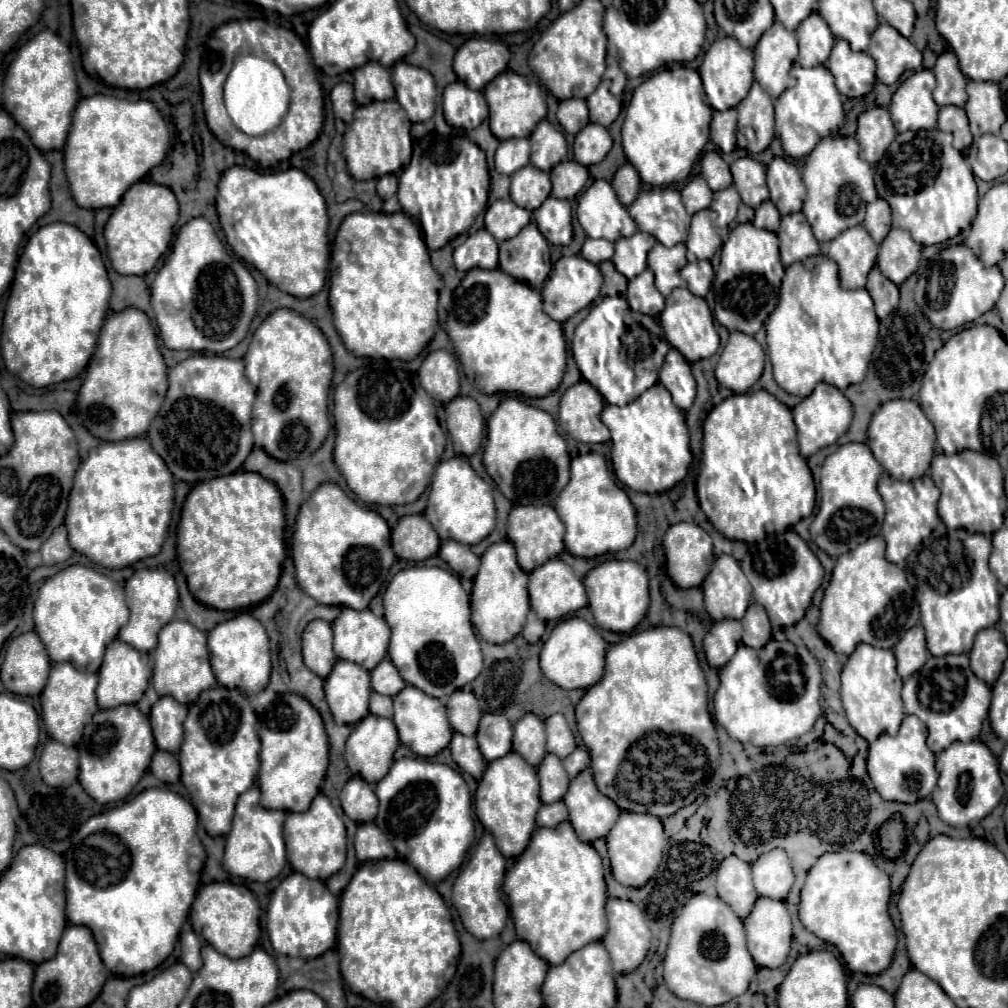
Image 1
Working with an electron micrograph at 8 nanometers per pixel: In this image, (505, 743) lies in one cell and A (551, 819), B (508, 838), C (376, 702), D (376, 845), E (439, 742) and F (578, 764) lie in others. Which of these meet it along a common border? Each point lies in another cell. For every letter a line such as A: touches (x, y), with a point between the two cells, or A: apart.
A: apart
B: touches (500, 756)
C: apart
D: apart
E: apart
F: apart

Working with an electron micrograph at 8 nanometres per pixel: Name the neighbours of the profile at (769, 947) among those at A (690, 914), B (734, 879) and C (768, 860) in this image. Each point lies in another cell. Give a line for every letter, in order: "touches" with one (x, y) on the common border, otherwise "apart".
A: touches (746, 945)
B: touches (751, 908)
C: touches (771, 898)

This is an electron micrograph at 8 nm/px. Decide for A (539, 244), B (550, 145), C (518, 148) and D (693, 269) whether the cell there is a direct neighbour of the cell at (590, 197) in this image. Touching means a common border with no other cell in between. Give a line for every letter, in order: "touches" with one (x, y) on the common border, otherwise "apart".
A: apart
B: apart
C: apart
D: apart

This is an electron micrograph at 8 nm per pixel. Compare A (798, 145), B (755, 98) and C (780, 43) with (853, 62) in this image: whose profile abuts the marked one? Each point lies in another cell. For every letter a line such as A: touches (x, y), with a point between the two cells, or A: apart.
A: touches (834, 81)
B: apart
C: apart

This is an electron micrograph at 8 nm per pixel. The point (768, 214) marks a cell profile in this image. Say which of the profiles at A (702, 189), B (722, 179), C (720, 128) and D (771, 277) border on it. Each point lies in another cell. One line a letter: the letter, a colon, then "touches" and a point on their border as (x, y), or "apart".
A: apart
B: apart
C: apart
D: touches (763, 228)

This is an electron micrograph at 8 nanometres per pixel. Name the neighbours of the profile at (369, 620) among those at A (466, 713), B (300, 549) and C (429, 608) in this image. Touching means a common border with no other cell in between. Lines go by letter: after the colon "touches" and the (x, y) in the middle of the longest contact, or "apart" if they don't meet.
A: apart
B: touches (355, 608)
C: touches (389, 635)

